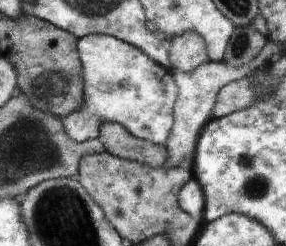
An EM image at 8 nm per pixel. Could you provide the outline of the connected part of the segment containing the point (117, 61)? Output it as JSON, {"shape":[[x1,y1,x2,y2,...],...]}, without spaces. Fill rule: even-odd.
{"shape":[[105,34,88,35,77,41,82,65,82,105,64,119,65,132,78,143,99,138,104,123,122,125,132,137,166,145,176,125,177,83,170,69,154,63,140,48]]}

